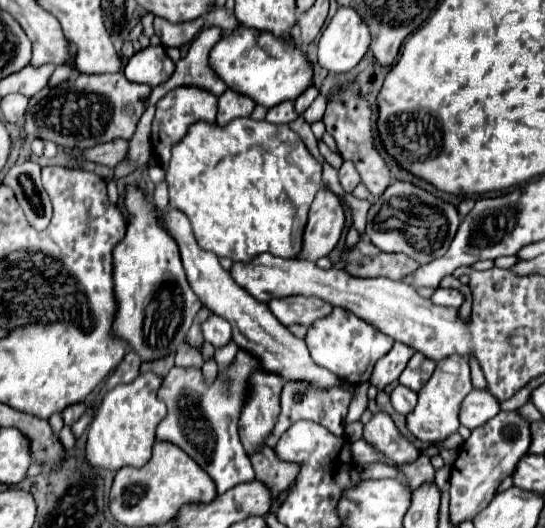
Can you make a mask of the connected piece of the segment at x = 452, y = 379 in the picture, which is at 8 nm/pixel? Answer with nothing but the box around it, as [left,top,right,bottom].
[407,354,473,442]

